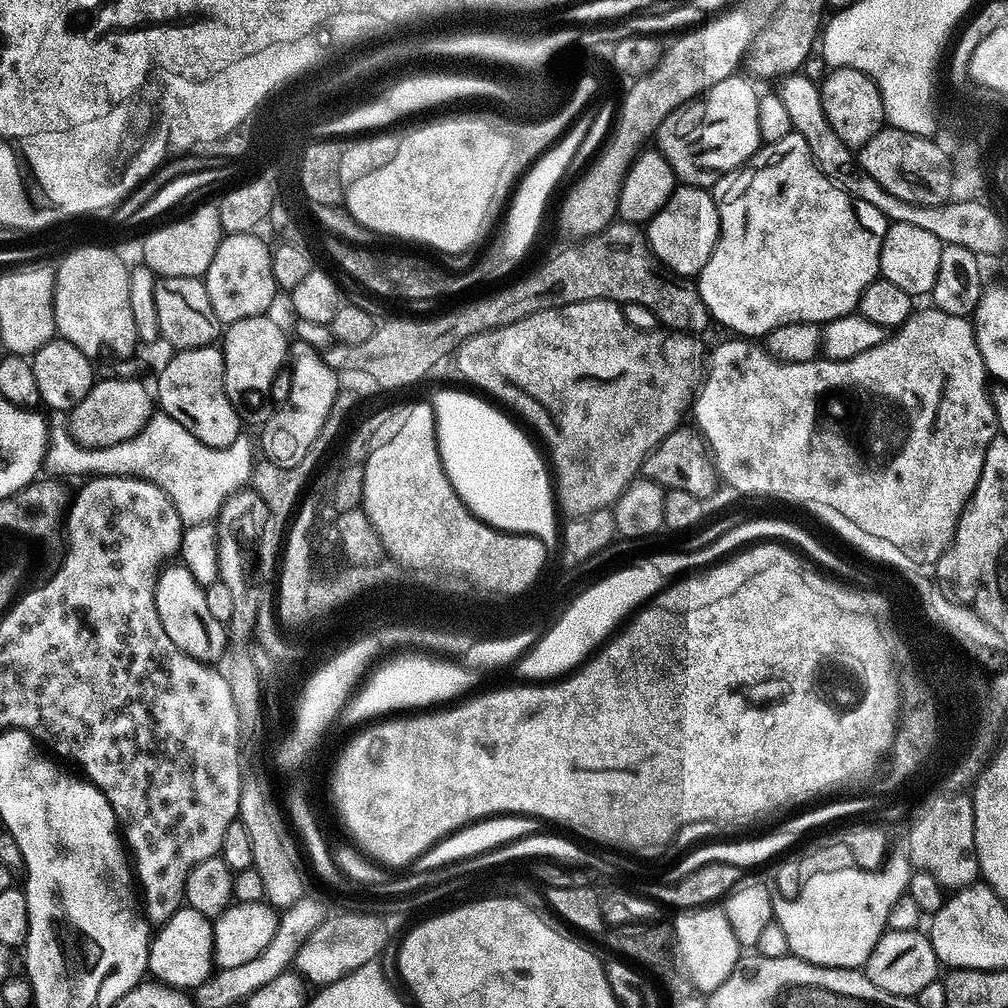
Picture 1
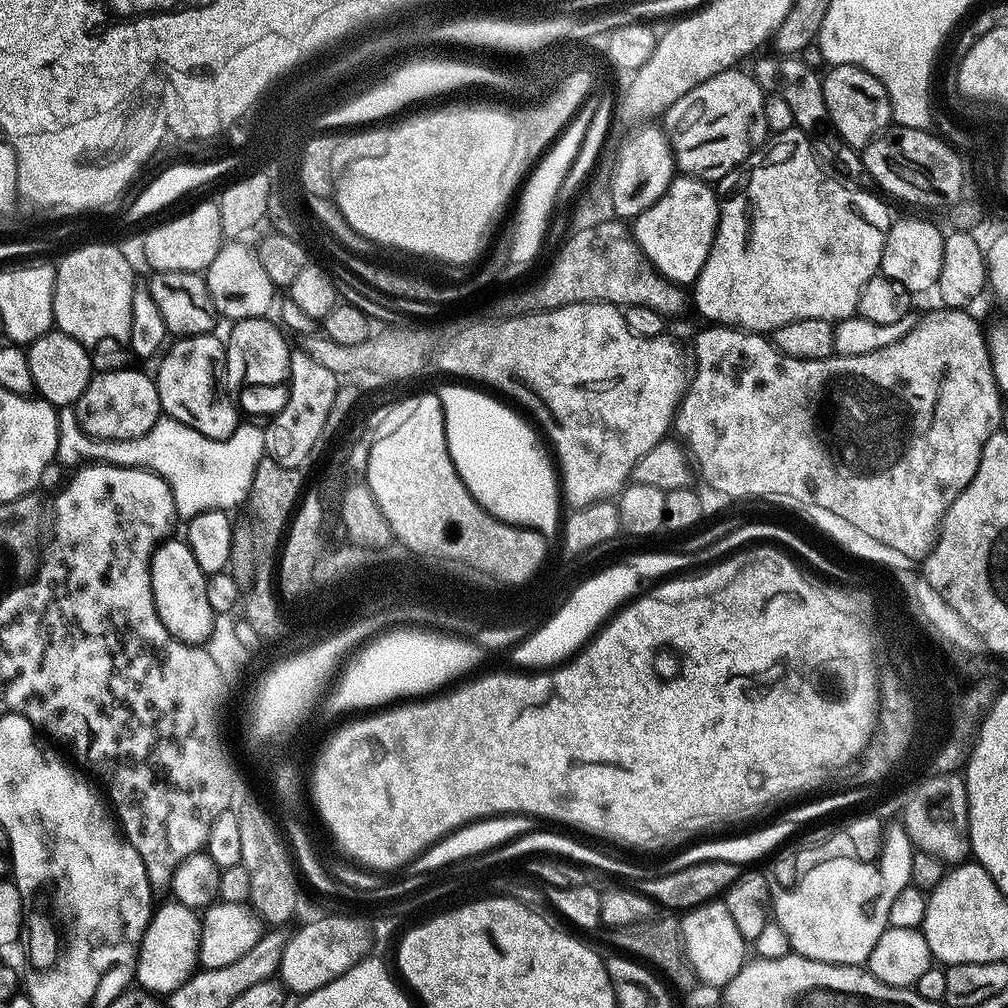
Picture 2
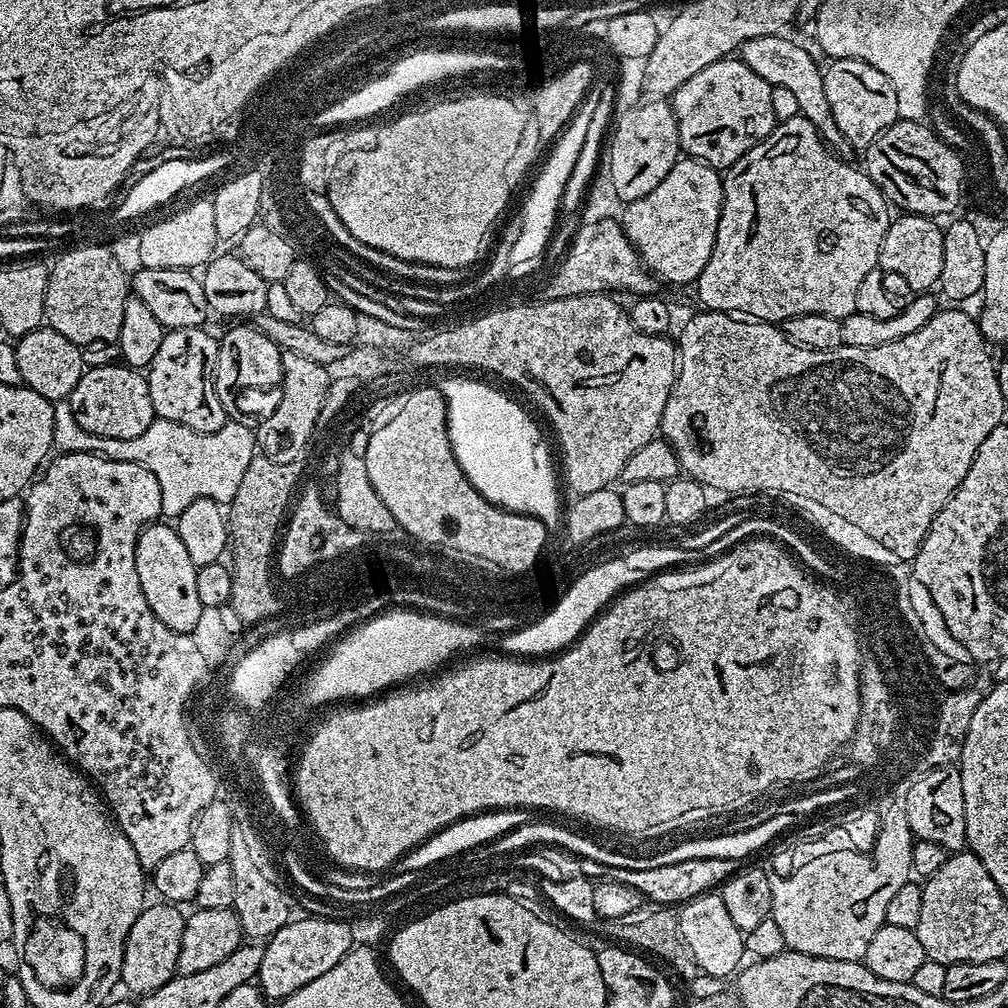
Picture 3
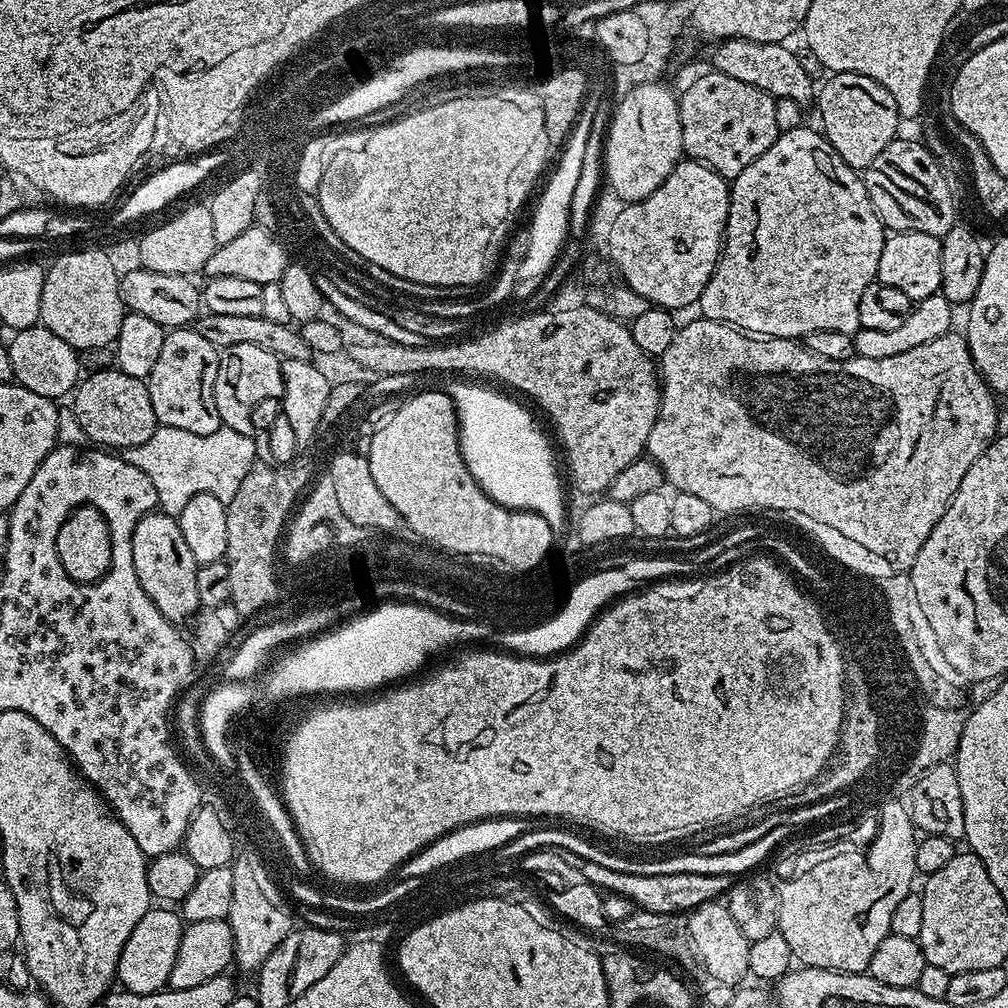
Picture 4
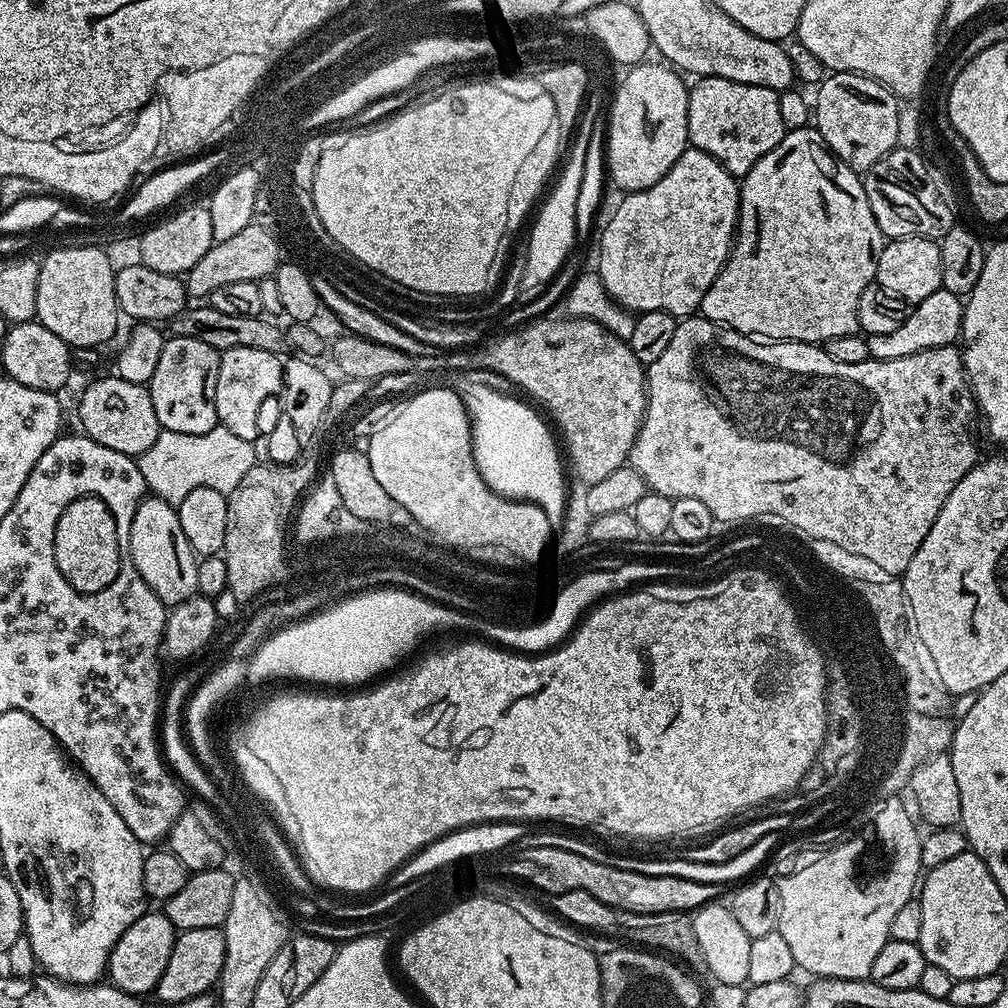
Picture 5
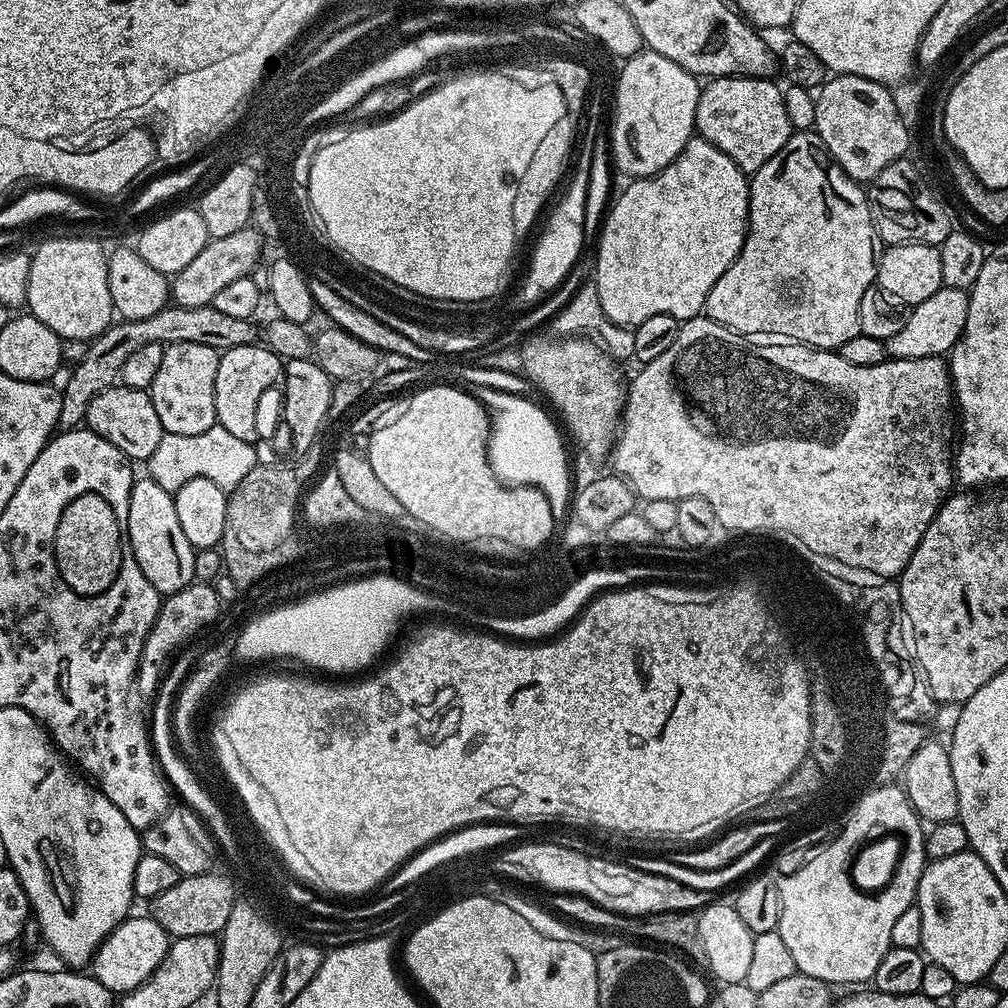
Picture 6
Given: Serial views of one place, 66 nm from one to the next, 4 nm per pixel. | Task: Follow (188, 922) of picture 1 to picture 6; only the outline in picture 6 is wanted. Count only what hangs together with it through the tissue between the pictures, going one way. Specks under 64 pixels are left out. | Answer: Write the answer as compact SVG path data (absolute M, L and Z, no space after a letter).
M129 915L127 920L123 920L113 932L100 944L96 955L92 957L90 965L91 975L95 976L106 990L114 994L123 994L134 990L139 984L144 984L158 970L162 958L166 958L170 937L158 922L152 919L151 915L136 916Z

